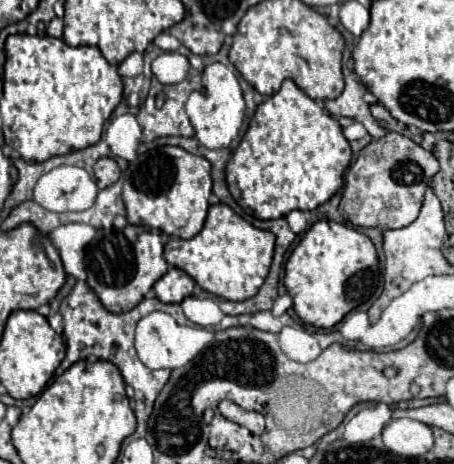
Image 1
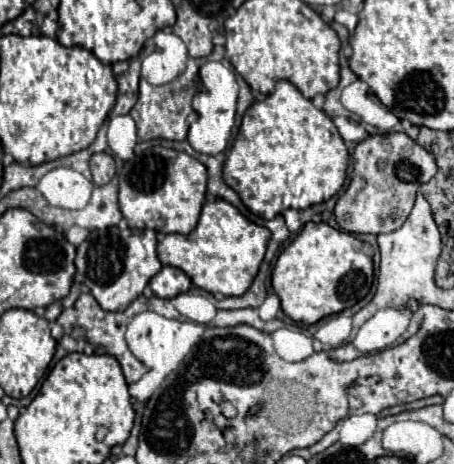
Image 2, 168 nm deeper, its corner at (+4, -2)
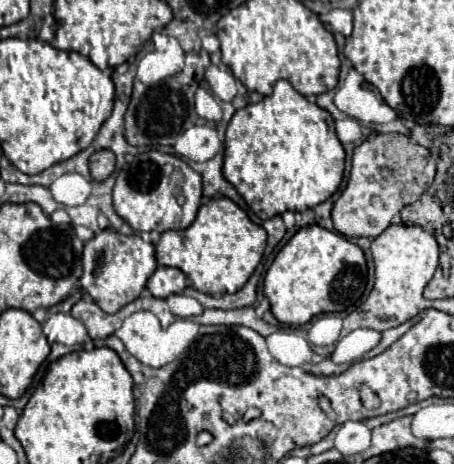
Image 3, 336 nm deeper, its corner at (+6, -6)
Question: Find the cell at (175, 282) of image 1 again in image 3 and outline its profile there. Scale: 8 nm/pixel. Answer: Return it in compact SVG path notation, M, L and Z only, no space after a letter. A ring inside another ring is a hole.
M160 266L150 278L146 288L152 292L152 296L156 298L168 298L170 294L180 294L186 288L186 276L182 270L178 268L166 268Z

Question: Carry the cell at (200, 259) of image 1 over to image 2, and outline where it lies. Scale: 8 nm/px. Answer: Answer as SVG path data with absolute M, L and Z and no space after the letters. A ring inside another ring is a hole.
M216 200L204 204L200 220L190 234L166 234L164 240L158 242L158 258L162 264L184 270L198 288L210 294L220 292L224 296L238 296L244 294L246 286L254 280L264 260L268 240L270 230L250 222L230 202Z

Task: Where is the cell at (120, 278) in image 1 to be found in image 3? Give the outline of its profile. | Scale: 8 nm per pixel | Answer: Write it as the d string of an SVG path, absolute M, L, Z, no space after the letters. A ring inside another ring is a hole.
M102 230L92 240L84 244L82 254L82 276L80 284L82 288L92 296L92 300L108 314L118 312L128 302L136 300L146 286L148 278L158 268L154 258L154 244L144 240L138 234L122 236L118 232Z

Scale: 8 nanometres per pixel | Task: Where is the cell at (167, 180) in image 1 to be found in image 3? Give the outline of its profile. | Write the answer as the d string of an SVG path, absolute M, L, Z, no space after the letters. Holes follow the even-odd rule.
M158 150L144 152L130 166L120 170L114 184L114 210L134 232L166 232L188 228L202 200L202 176L184 160Z

